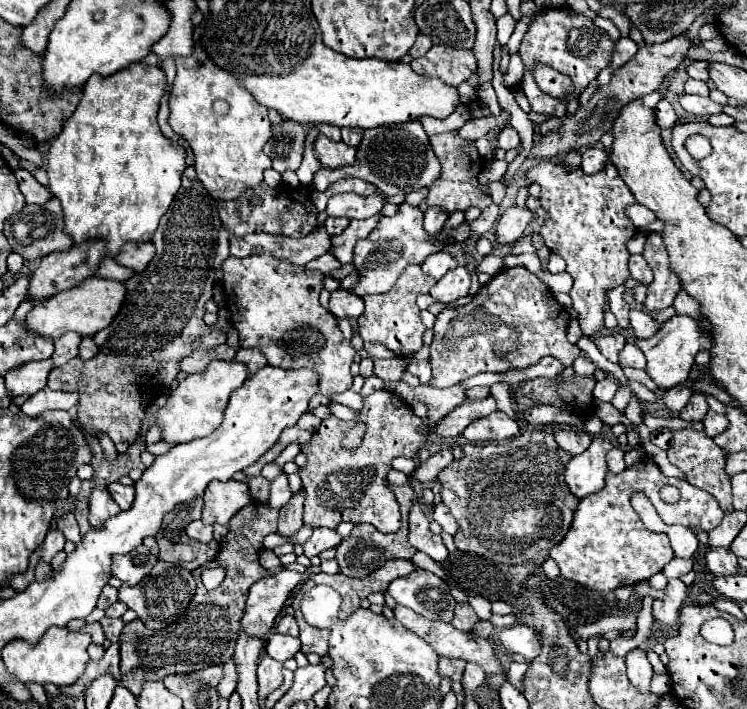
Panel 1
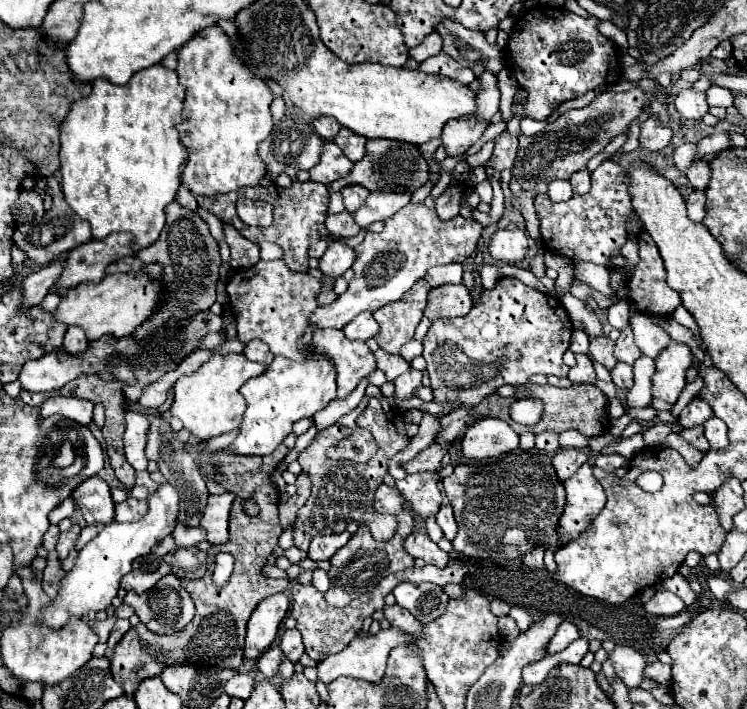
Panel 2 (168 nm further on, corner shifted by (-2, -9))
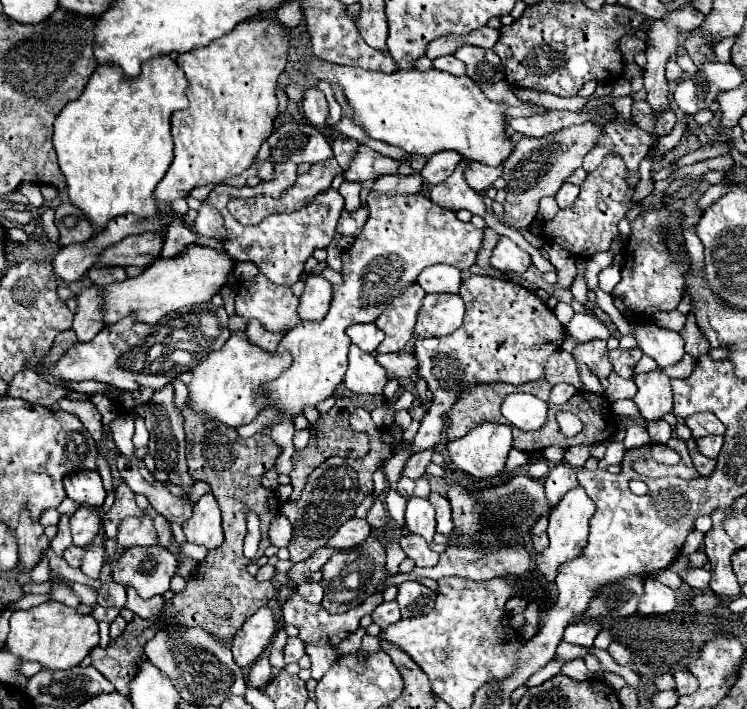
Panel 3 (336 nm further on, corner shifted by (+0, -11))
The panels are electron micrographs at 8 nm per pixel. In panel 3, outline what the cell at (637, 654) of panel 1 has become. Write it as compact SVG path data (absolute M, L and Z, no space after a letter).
M612 642L612 644L608 646L608 652L610 652L610 656L612 656L618 664L622 664L622 666L626 666L626 664L630 662L630 652L628 652L628 648L622 646L620 642Z

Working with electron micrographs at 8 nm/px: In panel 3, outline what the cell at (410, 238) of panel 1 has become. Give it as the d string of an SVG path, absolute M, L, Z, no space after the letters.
M378 192L368 194L368 208L370 218L364 224L362 232L356 236L354 244L342 252L342 278L344 282L338 286L332 286L332 300L330 310L322 322L300 322L296 328L288 332L278 344L278 352L288 350L294 356L292 366L282 372L276 380L268 382L264 386L262 396L266 396L266 406L278 406L282 410L282 420L294 418L302 414L304 406L316 406L318 402L326 400L334 394L336 386L344 380L344 372L348 366L348 346L350 340L346 336L346 328L352 324L368 324L374 322L382 310L408 286L412 286L418 278L418 274L432 266L432 264L450 264L460 270L466 270L474 264L476 254L482 244L482 230L474 228L472 222L460 222L456 218L456 212L448 212L448 208L440 208L438 204L432 204L432 200L424 196L384 196Z

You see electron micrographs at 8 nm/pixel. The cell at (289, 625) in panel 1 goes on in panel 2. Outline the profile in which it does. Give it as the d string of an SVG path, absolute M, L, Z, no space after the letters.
M294 628L294 630L286 630L280 638L280 648L282 652L286 654L286 658L290 662L298 662L300 656L304 654L304 644L302 644L302 636L300 632Z

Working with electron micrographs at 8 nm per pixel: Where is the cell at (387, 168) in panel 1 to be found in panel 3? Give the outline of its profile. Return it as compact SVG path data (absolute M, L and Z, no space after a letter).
M362 146L356 150L356 156L352 158L350 168L344 172L344 180L348 182L370 182L384 174L396 174L398 162L392 158L386 158L378 154L376 150Z

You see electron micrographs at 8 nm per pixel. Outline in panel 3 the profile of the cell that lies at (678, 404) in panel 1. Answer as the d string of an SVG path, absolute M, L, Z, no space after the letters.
M702 412L702 414L692 414L686 418L686 426L692 430L694 438L708 436L708 434L724 434L724 424L712 414L712 412Z

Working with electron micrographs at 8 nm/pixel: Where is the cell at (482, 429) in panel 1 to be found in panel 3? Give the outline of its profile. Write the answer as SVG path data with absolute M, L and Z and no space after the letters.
M486 422L446 446L450 460L474 478L494 478L504 470L512 448L512 430Z

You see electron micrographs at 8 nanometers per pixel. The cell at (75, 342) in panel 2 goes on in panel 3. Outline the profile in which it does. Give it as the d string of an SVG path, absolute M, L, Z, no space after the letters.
M96 286L82 288L80 294L76 296L76 302L78 310L74 314L72 330L76 332L80 342L88 342L106 326L100 312L100 288Z

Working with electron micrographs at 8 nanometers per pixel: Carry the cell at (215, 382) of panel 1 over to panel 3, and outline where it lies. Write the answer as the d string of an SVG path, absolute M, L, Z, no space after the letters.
M236 330L220 350L212 352L206 360L198 362L198 366L192 368L194 378L188 384L192 408L196 410L196 414L208 416L218 424L234 428L250 424L260 412L260 406L256 404L256 392L260 392L266 382L276 380L276 376L280 376L288 368L288 364L292 364L292 356L288 356L286 352L264 352L262 348L250 344L246 332Z

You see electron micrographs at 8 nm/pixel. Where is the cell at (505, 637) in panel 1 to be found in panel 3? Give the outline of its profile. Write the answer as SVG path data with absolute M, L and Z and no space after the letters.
M588 620L588 622L578 622L578 624L570 624L564 632L564 642L572 642L572 644L580 644L590 648L594 638L600 632L600 622L598 620Z

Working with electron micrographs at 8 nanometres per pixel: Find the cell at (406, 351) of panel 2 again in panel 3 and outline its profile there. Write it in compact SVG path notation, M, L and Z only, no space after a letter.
M426 294L422 300L418 322L412 338L405 346L411 352L417 339L446 336L460 328L464 318L464 302L458 294Z

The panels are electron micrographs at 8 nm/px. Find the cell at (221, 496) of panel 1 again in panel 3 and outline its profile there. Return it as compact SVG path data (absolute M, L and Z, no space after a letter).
M204 494L196 506L190 520L182 524L188 542L202 544L206 548L218 548L224 542L224 532L220 524L220 506L212 494Z

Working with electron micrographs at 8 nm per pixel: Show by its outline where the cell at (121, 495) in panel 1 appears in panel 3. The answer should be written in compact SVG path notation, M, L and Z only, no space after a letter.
M140 516L140 518L126 518L120 528L118 528L118 536L116 542L122 548L128 546L154 546L158 540L156 530L152 526L152 518L150 516Z

